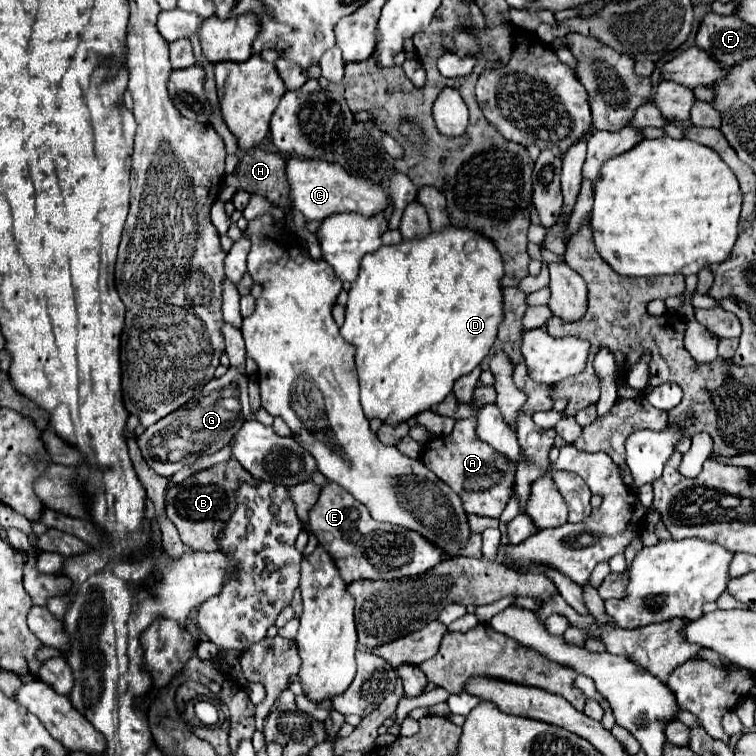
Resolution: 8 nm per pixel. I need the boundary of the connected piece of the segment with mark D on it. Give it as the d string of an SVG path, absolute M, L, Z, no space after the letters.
M446 227L442 233L430 233L428 237L422 239L412 239L412 241L402 241L398 245L382 245L376 253L364 255L362 265L360 265L360 275L350 287L350 297L346 305L346 321L340 327L340 335L346 339L346 343L356 347L354 353L354 363L356 363L356 375L360 383L360 399L362 399L362 409L368 419L380 419L382 423L390 425L400 425L412 417L416 417L422 411L428 411L432 405L438 405L446 399L446 395L452 391L452 383L470 373L474 367L482 363L482 359L490 353L490 347L496 341L496 331L502 321L502 287L500 279L504 275L504 263L490 239L484 239L476 231L470 229L456 229L456 227Z

